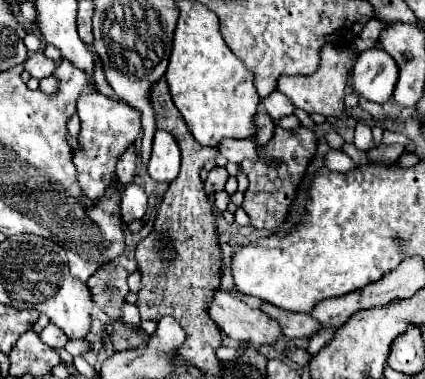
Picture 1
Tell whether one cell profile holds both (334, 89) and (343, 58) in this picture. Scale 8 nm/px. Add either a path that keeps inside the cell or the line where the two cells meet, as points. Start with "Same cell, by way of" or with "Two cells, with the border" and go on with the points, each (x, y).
Same cell, by way of (337, 75)

